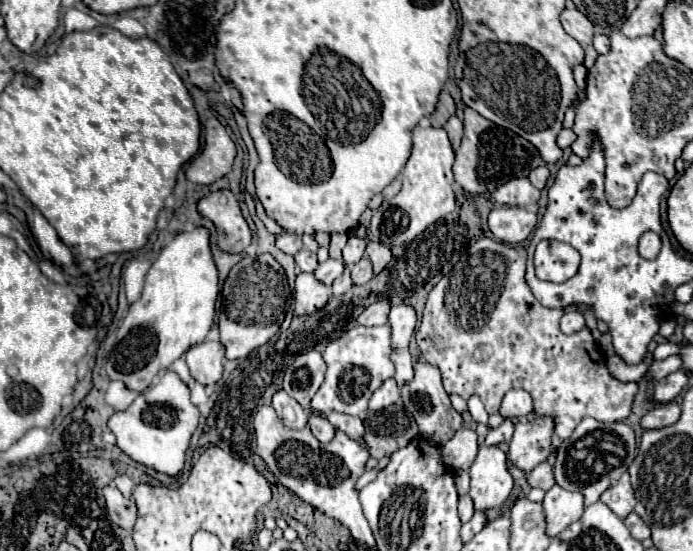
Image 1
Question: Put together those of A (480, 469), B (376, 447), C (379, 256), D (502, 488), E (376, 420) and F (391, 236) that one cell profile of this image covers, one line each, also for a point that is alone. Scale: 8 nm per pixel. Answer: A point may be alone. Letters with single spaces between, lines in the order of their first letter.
A D
B E
C
F

